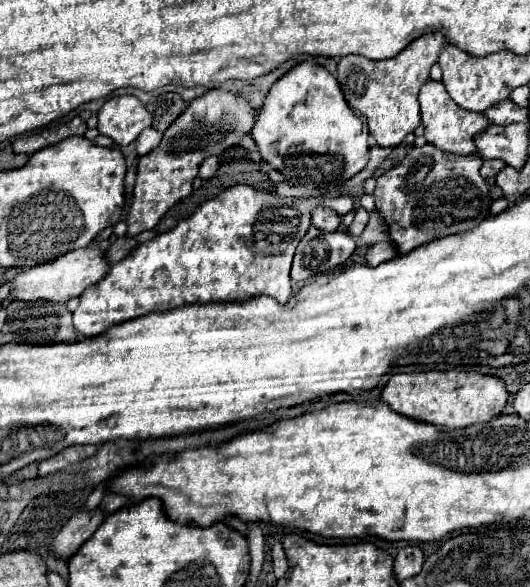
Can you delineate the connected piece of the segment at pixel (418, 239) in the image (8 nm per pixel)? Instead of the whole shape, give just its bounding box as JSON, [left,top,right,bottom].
[376,144,492,254]

